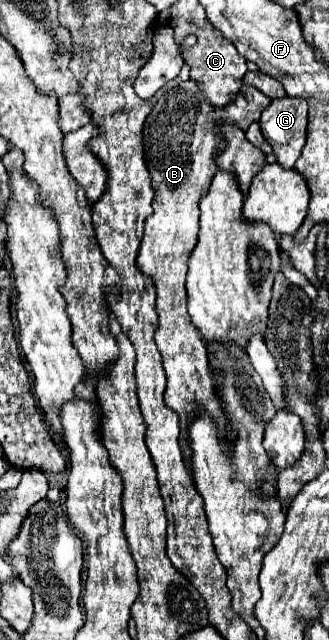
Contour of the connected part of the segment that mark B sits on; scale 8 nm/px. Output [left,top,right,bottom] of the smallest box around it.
[136,81,270,473]

